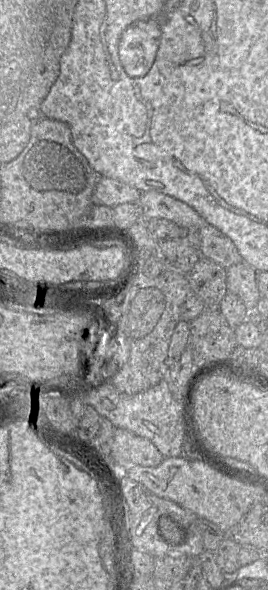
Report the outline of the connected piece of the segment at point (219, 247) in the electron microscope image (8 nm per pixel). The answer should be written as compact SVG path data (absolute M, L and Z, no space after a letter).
M205 224L199 228L199 233L201 240L199 252L202 257L214 261L225 269L243 262L231 239L214 226Z

